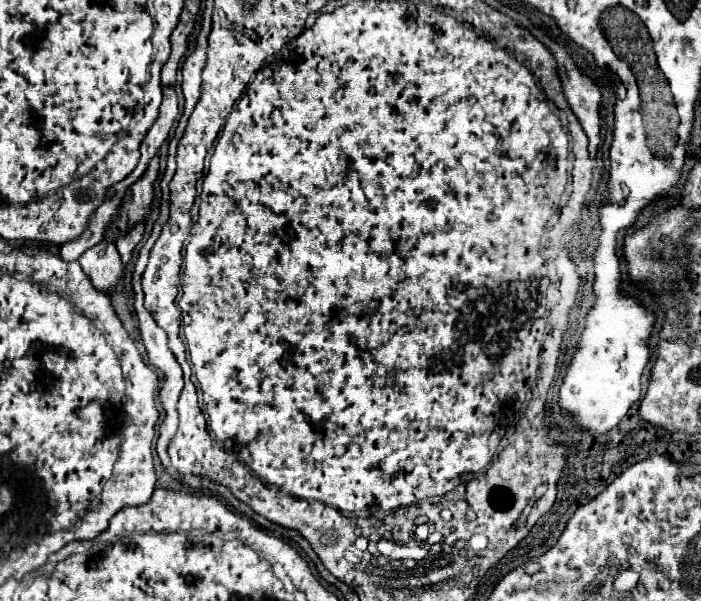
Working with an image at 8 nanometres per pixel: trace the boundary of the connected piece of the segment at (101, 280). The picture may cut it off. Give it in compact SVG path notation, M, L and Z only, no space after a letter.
M98 243L80 257L84 273L90 277L92 285L108 295L122 275L122 263L118 261L118 251L114 243Z

